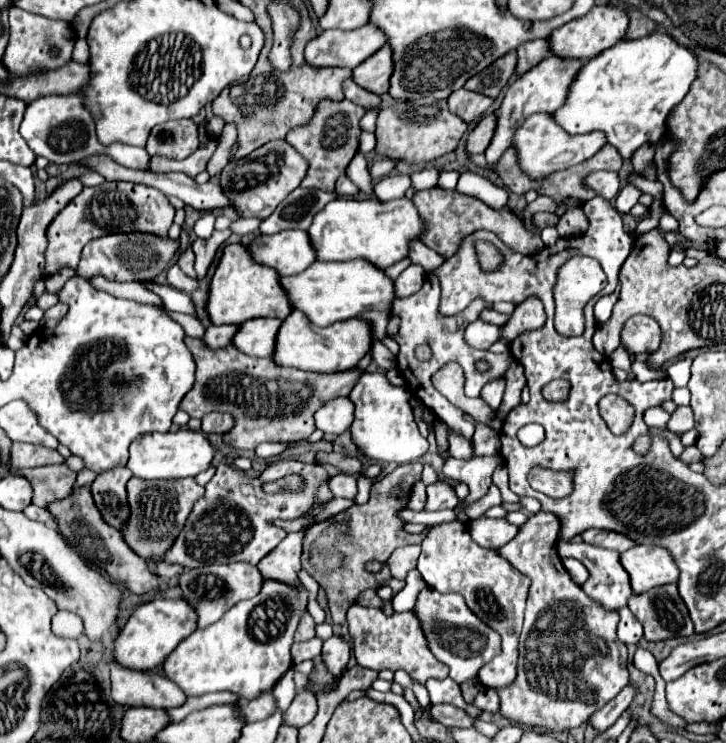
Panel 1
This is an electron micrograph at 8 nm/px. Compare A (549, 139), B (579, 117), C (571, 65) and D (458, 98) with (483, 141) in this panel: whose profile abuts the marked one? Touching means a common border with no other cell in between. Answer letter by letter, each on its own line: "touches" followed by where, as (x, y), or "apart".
A: apart
B: apart
C: touches (493, 134)
D: touches (478, 119)

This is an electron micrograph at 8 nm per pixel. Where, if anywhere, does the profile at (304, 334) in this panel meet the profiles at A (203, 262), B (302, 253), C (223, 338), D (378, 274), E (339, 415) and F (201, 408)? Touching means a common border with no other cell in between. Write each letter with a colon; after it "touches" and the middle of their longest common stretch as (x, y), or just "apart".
A: apart
B: apart
C: apart
D: touches (323, 326)
E: apart
F: touches (310, 370)

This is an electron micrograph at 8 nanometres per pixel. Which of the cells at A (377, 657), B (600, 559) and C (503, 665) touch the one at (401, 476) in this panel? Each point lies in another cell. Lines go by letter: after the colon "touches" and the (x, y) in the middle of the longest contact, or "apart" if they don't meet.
A: touches (346, 613)
B: apart
C: touches (426, 534)

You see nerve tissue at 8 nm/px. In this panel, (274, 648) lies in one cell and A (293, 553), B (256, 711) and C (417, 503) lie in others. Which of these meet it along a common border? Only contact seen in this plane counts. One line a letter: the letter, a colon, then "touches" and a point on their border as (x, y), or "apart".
A: touches (281, 580)
B: touches (255, 698)
C: apart

